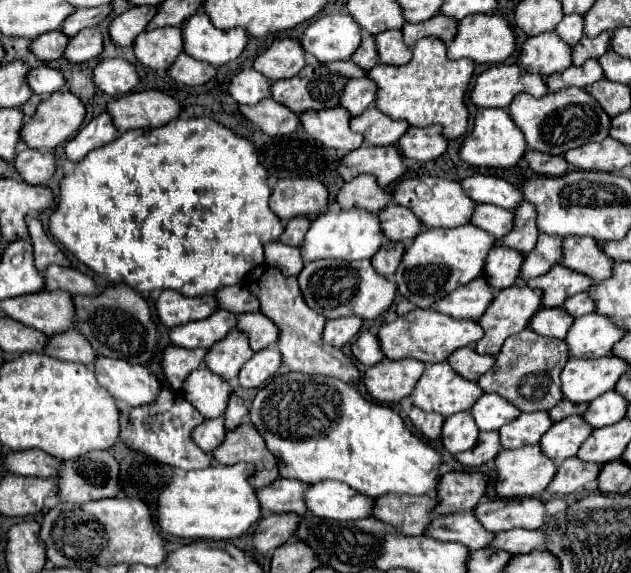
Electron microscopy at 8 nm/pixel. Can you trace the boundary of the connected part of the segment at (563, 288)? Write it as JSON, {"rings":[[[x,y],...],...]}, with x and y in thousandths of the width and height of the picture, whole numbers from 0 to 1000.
{"rings":[[[873,464],[873,471],[861,482],[842,485],[835,499],[861,510],[861,538],[880,538],[889,534],[899,517],[908,517],[914,510],[927,510],[940,489],[933,482],[924,482],[918,475],[908,475],[895,464]]]}

